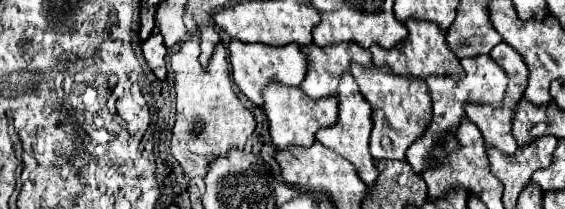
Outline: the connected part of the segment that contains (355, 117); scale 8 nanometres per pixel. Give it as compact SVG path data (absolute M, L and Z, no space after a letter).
M346 72L346 76L342 76L340 86L338 86L338 120L334 126L320 128L316 132L316 140L320 144L324 144L326 148L334 150L336 154L340 154L342 158L346 158L348 162L352 162L352 166L356 168L358 176L362 178L362 182L366 186L372 186L376 182L376 176L378 176L378 170L374 166L374 158L370 156L370 150L368 150L370 128L372 128L370 104L366 104L364 96L358 92L358 84L356 84L354 76L350 72Z

